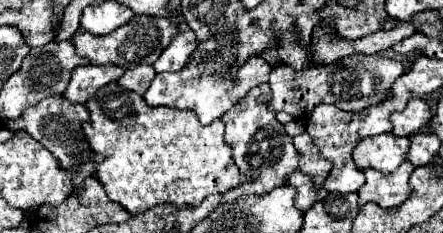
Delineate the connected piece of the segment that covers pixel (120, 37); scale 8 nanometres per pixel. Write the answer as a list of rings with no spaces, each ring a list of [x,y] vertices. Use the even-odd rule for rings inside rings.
[[[137,16],[129,24],[117,28],[117,32],[111,32],[109,36],[89,36],[89,32],[81,32],[81,28],[73,34],[73,42],[79,56],[85,56],[95,66],[113,64],[113,66],[125,66],[133,68],[137,64],[155,64],[155,60],[161,56],[161,52],[167,48],[167,44],[173,40],[173,36],[179,34],[179,26],[173,24],[169,18],[151,18],[151,16]]]

